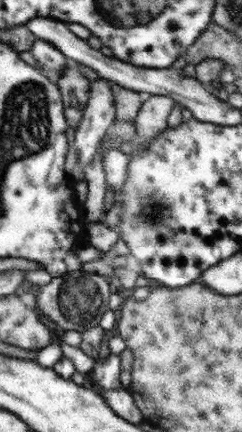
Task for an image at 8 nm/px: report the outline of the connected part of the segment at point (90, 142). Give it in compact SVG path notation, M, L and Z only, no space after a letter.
M106 79L91 81L89 101L74 133L74 150L79 162L87 165L115 121L115 101Z

